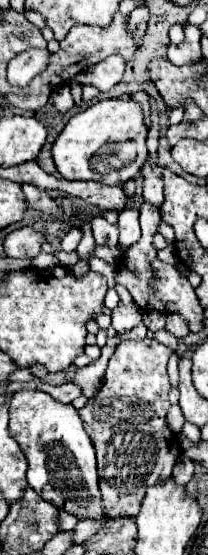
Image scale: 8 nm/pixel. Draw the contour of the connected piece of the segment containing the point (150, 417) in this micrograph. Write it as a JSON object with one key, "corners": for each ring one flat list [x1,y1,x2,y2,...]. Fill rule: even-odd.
{"corners":[[151,338,121,340,109,358,101,390,89,398,85,408,79,410,79,416,83,418,85,430,91,436,97,452,99,490,103,514,107,518,135,518,145,490,153,484,169,480,171,470,181,456,179,440,165,422,169,408,167,392,171,386,167,376,167,360,171,354,175,352,169,346],[115,426,119,428,119,436,125,434,125,438,121,438,125,444,121,446,113,444,119,440,115,438],[129,440,135,444,127,444]]}

